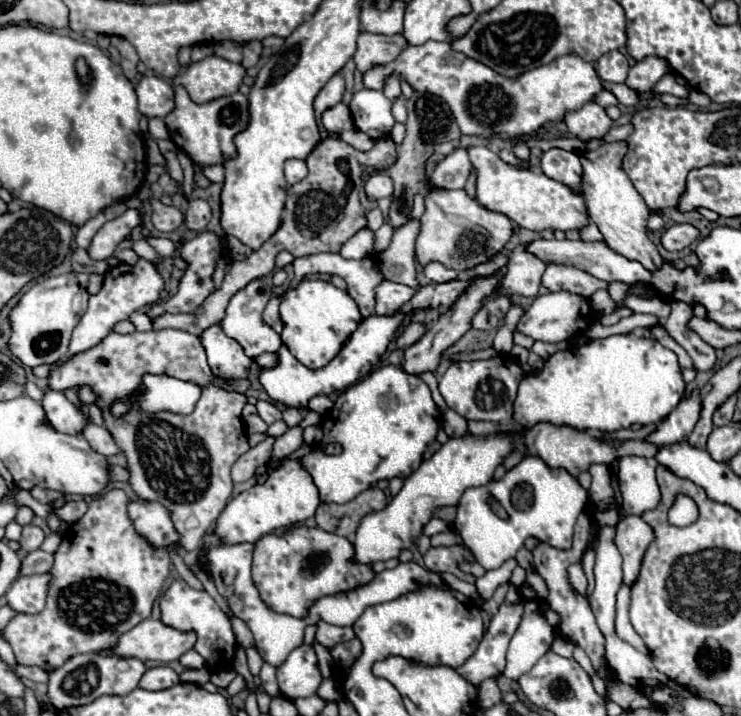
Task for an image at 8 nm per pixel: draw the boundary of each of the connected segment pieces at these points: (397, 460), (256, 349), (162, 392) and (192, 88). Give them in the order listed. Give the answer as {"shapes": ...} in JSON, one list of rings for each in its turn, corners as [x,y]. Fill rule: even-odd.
{"shapes":[[[[382,366],[368,376],[364,376],[358,384],[346,388],[334,402],[334,408],[322,420],[322,442],[300,458],[302,468],[308,470],[314,484],[318,486],[320,500],[332,504],[346,504],[366,488],[374,486],[384,478],[402,478],[406,480],[422,462],[422,452],[436,438],[440,428],[440,410],[432,402],[428,386],[412,374],[406,374],[400,366]],[[330,442],[342,442],[342,454],[328,456],[324,454],[324,446]]],[[[252,280],[250,284],[246,284],[246,288],[238,290],[230,298],[228,308],[226,308],[226,316],[222,320],[224,334],[234,338],[244,348],[246,356],[250,356],[250,358],[256,358],[256,356],[260,356],[264,352],[276,352],[282,346],[280,334],[276,330],[272,330],[268,324],[264,324],[264,320],[262,320],[262,312],[266,308],[270,296],[272,296],[272,288],[266,282]]],[[[144,376],[146,390],[140,394],[140,408],[144,412],[174,412],[190,414],[200,398],[200,388],[192,382],[184,382],[170,376]]],[[[208,56],[200,62],[190,64],[188,70],[184,74],[180,74],[174,84],[184,86],[188,96],[196,104],[204,104],[204,102],[210,102],[210,100],[216,100],[216,98],[230,96],[230,94],[238,92],[238,88],[240,88],[240,66],[242,64],[234,64],[234,62],[228,62],[228,60],[218,58],[218,56]]]]}

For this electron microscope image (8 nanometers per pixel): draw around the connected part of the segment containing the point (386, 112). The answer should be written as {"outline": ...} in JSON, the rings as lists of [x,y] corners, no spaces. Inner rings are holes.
{"outline":[[[368,88],[356,92],[350,102],[350,112],[354,126],[364,134],[368,134],[372,140],[390,136],[394,116],[392,116],[392,104],[384,96],[384,92]]]}

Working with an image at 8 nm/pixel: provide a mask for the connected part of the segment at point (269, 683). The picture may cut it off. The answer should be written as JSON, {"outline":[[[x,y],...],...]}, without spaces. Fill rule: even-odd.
{"outline":[[[264,664],[262,670],[260,670],[260,680],[262,680],[262,686],[264,686],[264,690],[266,690],[266,694],[270,698],[278,698],[280,696],[278,682],[276,682],[276,668],[274,666]]]}

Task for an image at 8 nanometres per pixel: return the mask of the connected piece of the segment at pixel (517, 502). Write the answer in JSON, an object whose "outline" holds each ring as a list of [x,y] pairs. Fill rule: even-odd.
{"outline":[[[526,456],[518,466],[514,466],[502,480],[492,480],[486,486],[480,488],[468,488],[458,504],[458,516],[454,520],[454,528],[460,534],[462,542],[472,550],[472,554],[476,556],[476,562],[484,568],[484,570],[494,570],[500,568],[502,562],[514,558],[514,554],[518,552],[518,548],[522,546],[522,542],[528,536],[538,536],[538,540],[548,542],[554,548],[560,550],[568,550],[572,546],[572,532],[574,532],[574,522],[576,518],[586,510],[588,504],[588,492],[578,484],[576,478],[572,478],[566,470],[558,468],[552,470],[548,468],[540,458],[536,456]],[[488,498],[496,498],[504,510],[508,512],[508,518],[502,520],[498,518],[488,504]]]}

